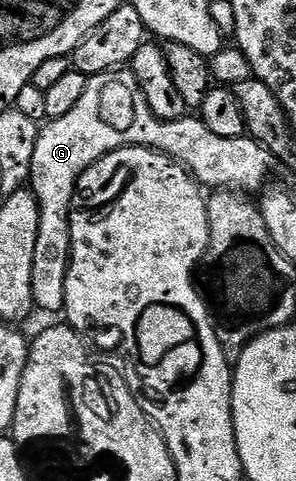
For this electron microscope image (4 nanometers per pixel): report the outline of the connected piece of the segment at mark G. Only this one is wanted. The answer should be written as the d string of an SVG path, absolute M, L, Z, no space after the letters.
M117 70L91 77L86 94L82 94L78 106L74 106L70 114L62 114L62 118L48 120L39 129L34 147L28 184L38 198L40 217L30 286L34 286L34 305L39 311L40 308L44 312L57 314L64 311L66 274L72 253L70 214L78 178L106 154L129 146L152 148L155 152L174 158L187 172L192 173L197 184L208 190L259 193L269 183L268 175L274 165L274 157L247 135L222 138L192 114L186 114L181 120L158 119L154 110L146 106L146 94L142 94L131 70Z

